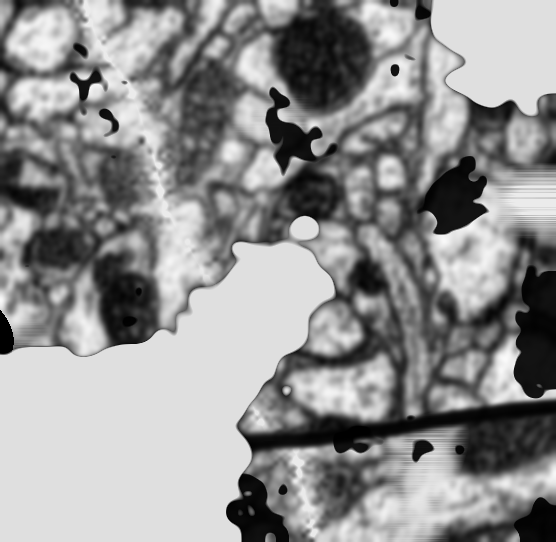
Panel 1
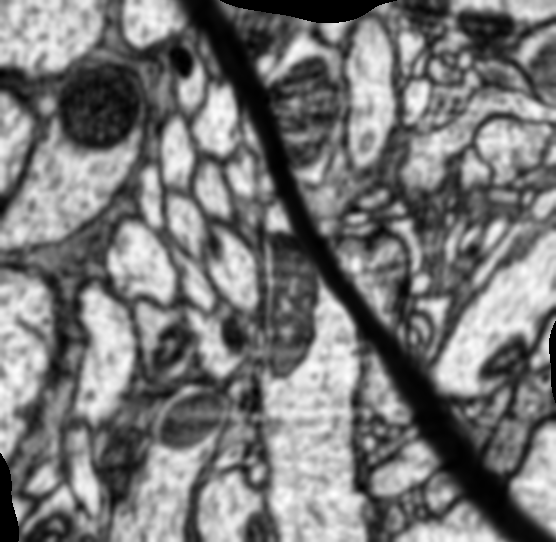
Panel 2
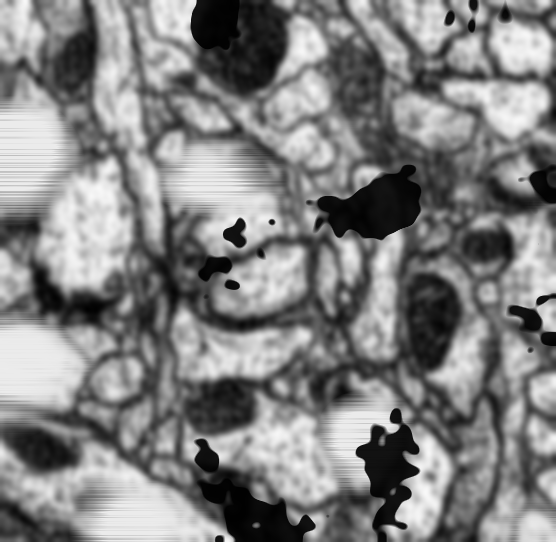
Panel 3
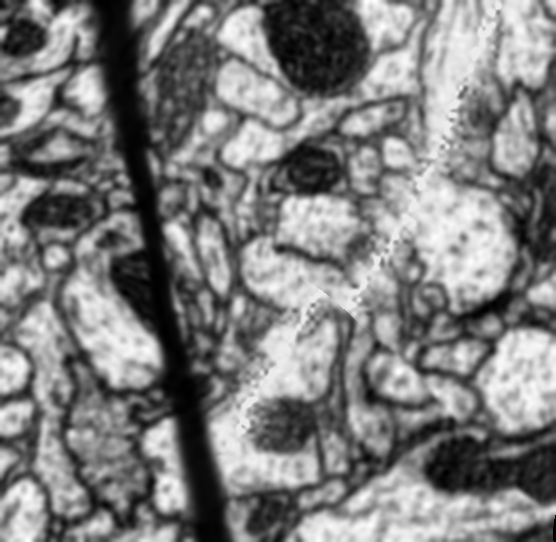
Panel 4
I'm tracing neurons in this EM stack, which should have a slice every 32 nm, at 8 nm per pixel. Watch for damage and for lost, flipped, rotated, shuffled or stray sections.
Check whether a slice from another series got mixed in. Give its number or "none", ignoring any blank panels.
2

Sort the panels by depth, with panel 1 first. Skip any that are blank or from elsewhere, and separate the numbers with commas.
1, 4, 3

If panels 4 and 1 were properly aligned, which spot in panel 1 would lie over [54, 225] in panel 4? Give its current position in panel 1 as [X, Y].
[60, 262]

